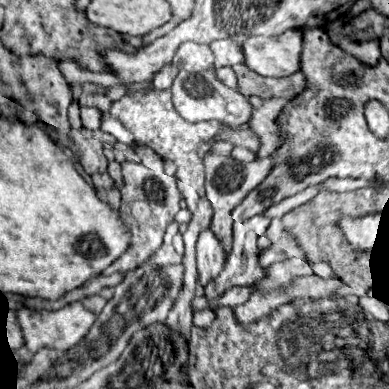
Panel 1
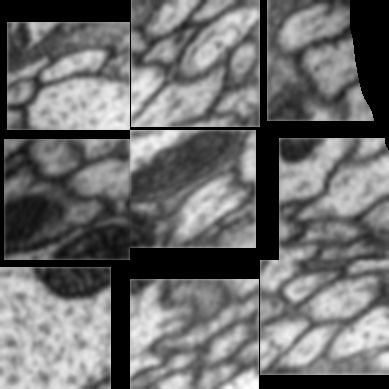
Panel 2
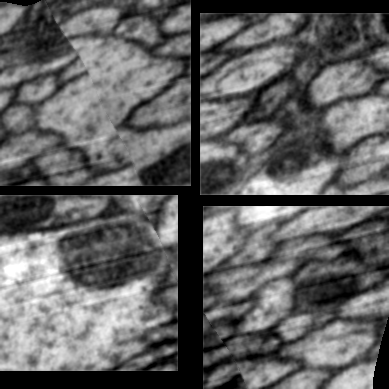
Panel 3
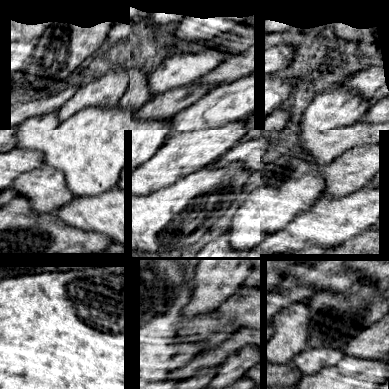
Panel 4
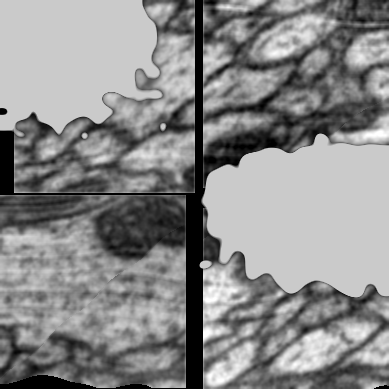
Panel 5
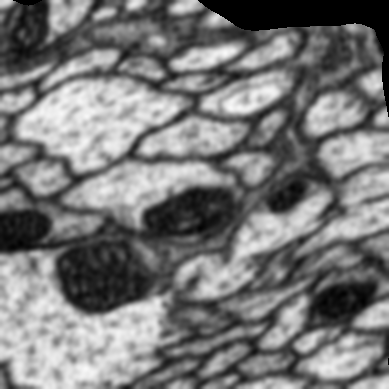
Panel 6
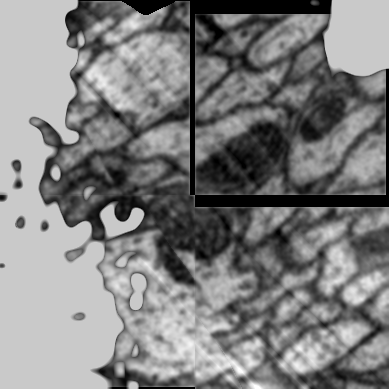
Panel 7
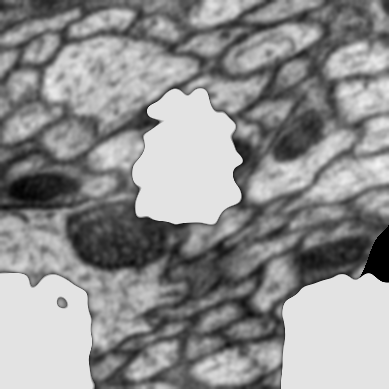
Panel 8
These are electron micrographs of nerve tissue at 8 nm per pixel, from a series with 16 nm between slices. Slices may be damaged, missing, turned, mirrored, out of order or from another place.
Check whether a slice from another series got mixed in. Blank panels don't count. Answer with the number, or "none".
1

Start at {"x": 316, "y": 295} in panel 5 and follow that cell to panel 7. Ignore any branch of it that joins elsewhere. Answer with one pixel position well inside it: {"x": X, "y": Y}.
{"x": 340, "y": 263}

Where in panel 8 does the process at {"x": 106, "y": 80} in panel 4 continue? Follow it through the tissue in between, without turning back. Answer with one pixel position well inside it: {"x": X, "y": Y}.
{"x": 113, "y": 20}

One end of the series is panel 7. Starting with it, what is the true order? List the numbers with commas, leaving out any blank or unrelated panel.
7, 8, 2, 5, 3, 6, 4

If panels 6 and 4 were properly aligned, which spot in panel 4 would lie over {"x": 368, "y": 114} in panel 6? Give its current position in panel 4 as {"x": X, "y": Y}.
{"x": 367, "y": 108}

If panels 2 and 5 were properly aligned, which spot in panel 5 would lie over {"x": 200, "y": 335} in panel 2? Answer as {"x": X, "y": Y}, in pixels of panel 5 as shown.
{"x": 269, "y": 302}

